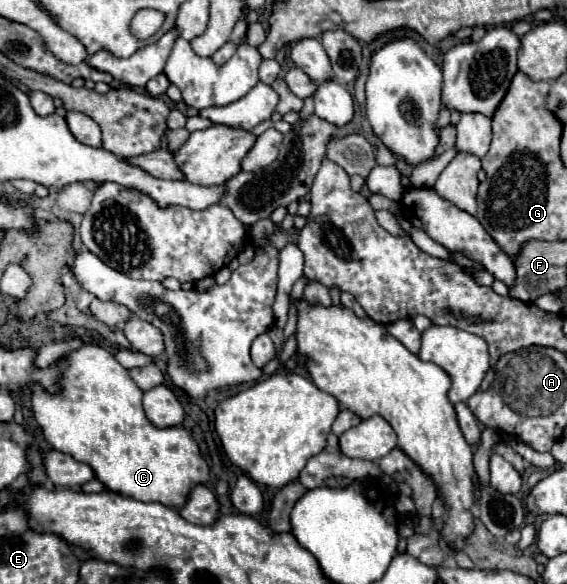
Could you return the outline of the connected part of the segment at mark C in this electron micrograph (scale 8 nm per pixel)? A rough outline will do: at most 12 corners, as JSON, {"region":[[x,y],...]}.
{"region":[[85,341],[59,393],[31,387],[53,449],[109,491],[175,507],[209,467],[185,427]]}

